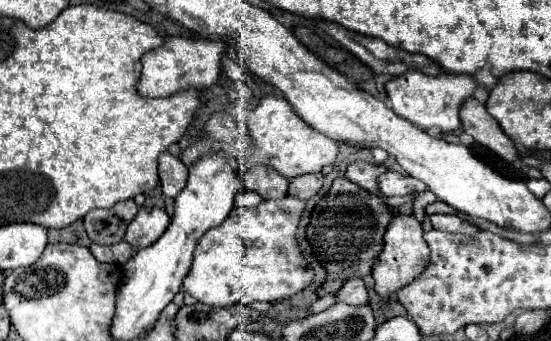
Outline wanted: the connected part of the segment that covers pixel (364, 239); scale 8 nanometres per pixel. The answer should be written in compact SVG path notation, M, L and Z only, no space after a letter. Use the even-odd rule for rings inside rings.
M346 178L334 180L328 194L318 200L312 214L312 228L308 228L308 240L324 240L324 244L328 244L328 248L324 248L322 260L328 270L328 280L318 290L318 296L336 294L346 280L364 278L372 272L372 264L382 252L384 234L392 218L394 212L378 196L372 196Z

